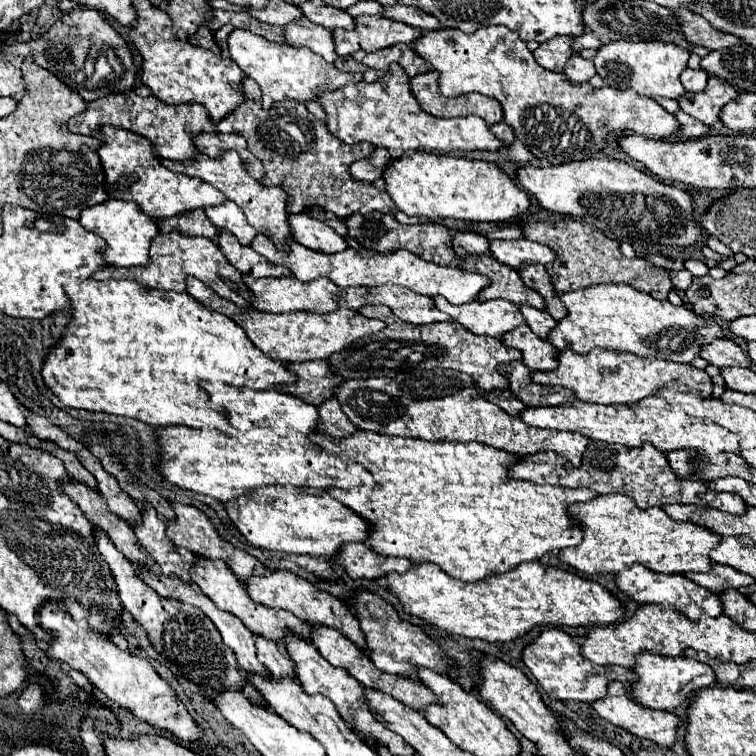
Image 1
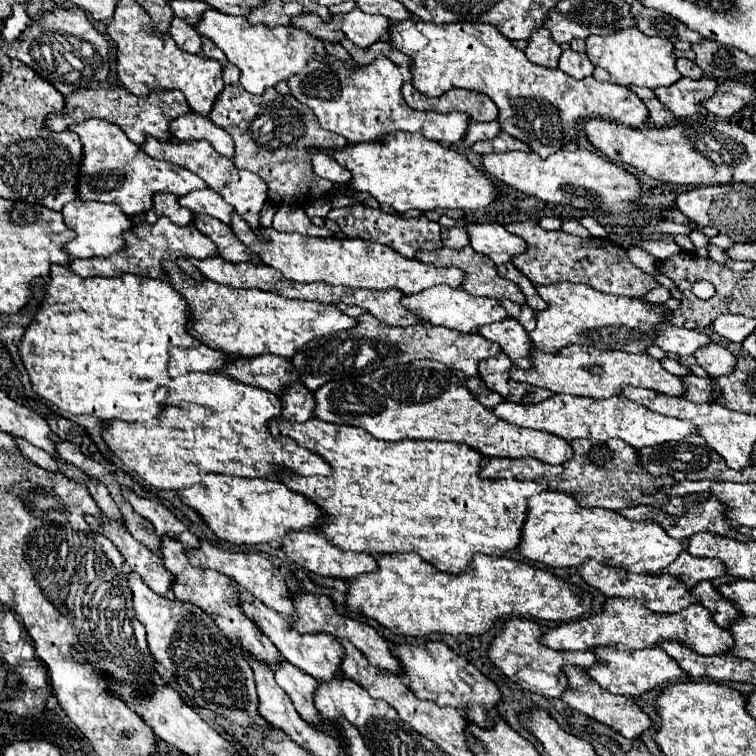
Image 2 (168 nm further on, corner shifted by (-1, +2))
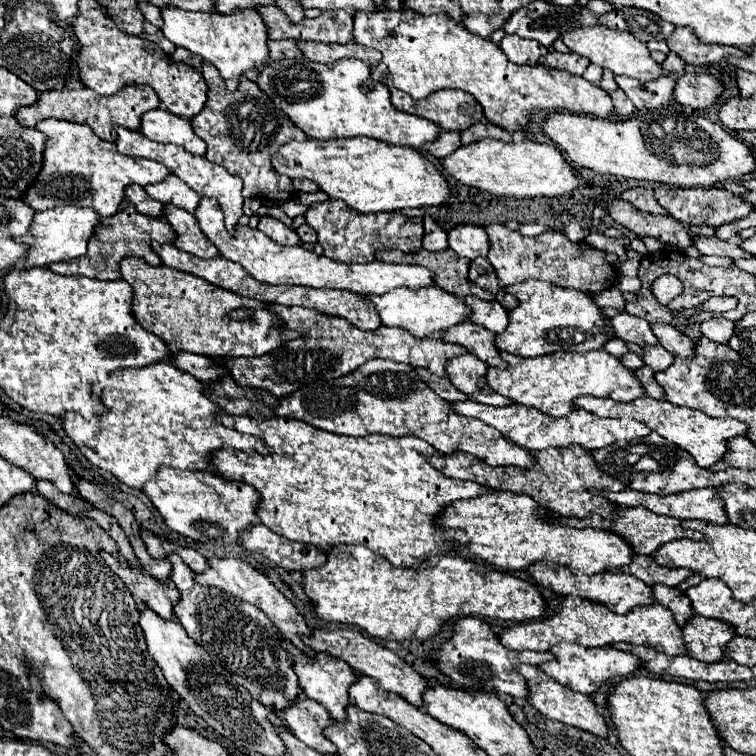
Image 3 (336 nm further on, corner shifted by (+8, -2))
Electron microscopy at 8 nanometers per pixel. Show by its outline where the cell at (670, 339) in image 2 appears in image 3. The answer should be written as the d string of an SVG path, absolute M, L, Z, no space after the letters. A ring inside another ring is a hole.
M621 312L611 322L615 328L615 336L625 342L633 342L639 346L657 346L659 344L659 338L653 334L647 320L641 320L627 312Z

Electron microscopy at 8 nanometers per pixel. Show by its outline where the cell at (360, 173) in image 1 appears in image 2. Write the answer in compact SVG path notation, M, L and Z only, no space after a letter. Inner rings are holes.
M316 154L312 156L312 170L316 176L320 178L330 178L334 184L348 184L348 180L352 178L352 174L342 168L334 158L326 156L326 154Z

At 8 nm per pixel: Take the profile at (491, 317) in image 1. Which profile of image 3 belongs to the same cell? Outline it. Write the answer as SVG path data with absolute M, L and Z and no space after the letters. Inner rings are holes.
M429 286L429 288L419 288L417 292L397 288L385 296L367 296L373 300L379 318L385 326L399 326L407 332L411 332L415 338L431 338L431 336L441 336L445 330L451 326L457 326L465 320L471 318L471 308L465 304L465 298L453 296L439 286Z

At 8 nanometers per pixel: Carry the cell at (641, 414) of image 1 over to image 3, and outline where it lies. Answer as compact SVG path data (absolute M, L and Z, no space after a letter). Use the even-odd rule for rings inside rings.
M465 400L465 402L453 402L453 410L455 412L463 412L463 416L473 416L479 418L485 424L491 424L493 428L497 428L505 438L509 438L511 442L529 448L529 450L545 450L549 446L555 448L563 448L563 446L571 446L571 444L579 444L587 450L599 450L605 448L609 444L617 444L617 446L625 446L625 442L641 442L645 436L651 434L651 428L647 424L641 424L639 420L633 418L599 418L587 410L575 410L565 418L553 418L547 414L541 414L541 410L537 408L529 408L523 404L511 404L511 406L503 406L503 408L495 408L495 406L485 406L473 400Z

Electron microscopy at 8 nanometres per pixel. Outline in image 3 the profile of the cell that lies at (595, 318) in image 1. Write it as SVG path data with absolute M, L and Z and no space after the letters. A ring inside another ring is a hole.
M527 280L521 284L505 286L503 290L513 294L519 300L519 306L509 310L509 328L497 334L499 350L507 350L523 358L533 358L559 350L601 350L605 342L613 338L607 330L609 318L585 292L561 288L543 280Z

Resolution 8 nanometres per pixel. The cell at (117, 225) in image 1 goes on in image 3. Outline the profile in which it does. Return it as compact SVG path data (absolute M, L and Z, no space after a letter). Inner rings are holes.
M57 206L43 212L37 212L33 218L33 224L29 228L27 244L27 264L29 266L49 266L53 262L69 262L79 256L85 256L87 242L95 234L95 228L101 226L101 218L93 208L81 208L81 206Z

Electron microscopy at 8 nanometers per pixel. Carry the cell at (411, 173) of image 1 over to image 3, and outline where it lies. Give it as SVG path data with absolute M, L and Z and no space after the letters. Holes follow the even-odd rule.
M365 136L325 142L291 140L273 156L273 166L289 178L309 178L317 182L329 198L345 200L351 208L363 214L441 206L451 198L449 182L421 152L409 146L393 146Z

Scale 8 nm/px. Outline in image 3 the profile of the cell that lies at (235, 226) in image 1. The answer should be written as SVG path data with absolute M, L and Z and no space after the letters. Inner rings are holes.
M171 176L169 180L163 180L161 184L153 184L147 188L147 194L155 200L159 200L161 204L169 206L177 206L183 208L191 214L195 214L195 210L199 208L199 202L203 196L199 196L193 188L189 188L185 182L177 180L177 176Z

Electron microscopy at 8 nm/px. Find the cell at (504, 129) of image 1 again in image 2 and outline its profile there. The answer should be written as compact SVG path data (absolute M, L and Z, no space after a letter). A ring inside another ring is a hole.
M494 120L494 122L472 122L470 126L468 126L468 130L466 130L466 136L464 136L464 140L462 140L462 144L468 148L468 146L472 146L474 142L478 142L478 140L488 140L488 138L494 138L496 134L500 132L500 124Z

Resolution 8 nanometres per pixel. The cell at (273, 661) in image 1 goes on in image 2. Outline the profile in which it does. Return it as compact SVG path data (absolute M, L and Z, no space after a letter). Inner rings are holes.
M286 660L280 662L280 666L274 674L276 674L278 686L290 696L290 700L296 706L302 720L306 720L308 724L320 726L322 718L320 718L318 710L314 708L314 692L316 692L318 682Z

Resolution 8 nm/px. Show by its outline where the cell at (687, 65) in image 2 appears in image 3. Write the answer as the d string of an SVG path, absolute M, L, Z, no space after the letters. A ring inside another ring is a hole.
M669 52L669 56L665 58L665 62L661 64L663 66L663 70L667 72L667 74L671 74L671 76L681 76L681 74L685 74L685 60L681 58L681 56L677 56L677 54L673 54L673 52Z

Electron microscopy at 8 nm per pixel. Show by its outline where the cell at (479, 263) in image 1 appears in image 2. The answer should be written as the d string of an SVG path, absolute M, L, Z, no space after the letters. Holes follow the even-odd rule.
M470 246L452 250L452 248L440 248L434 252L418 252L414 256L416 260L432 266L454 266L460 268L466 276L462 280L462 290L474 296L488 296L488 298L508 298L512 302L522 304L524 294L514 282L508 282L498 276L494 270L494 262L488 256L482 256L474 252Z

